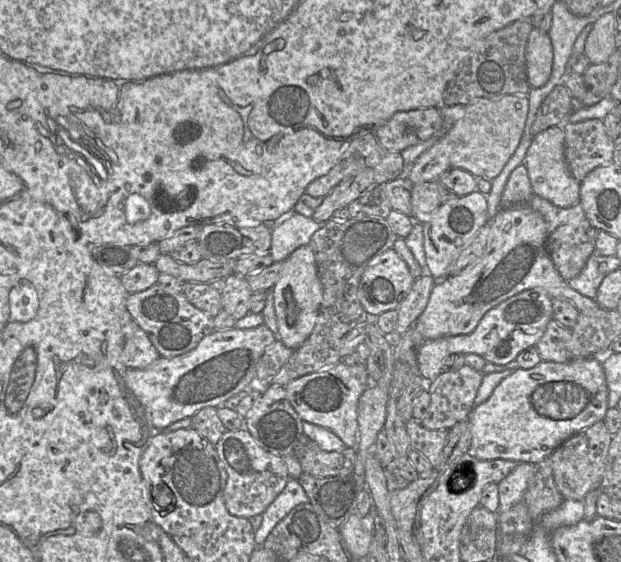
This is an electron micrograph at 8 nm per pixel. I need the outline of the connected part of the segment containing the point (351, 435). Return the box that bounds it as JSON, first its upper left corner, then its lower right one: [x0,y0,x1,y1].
[285,361,372,454]

